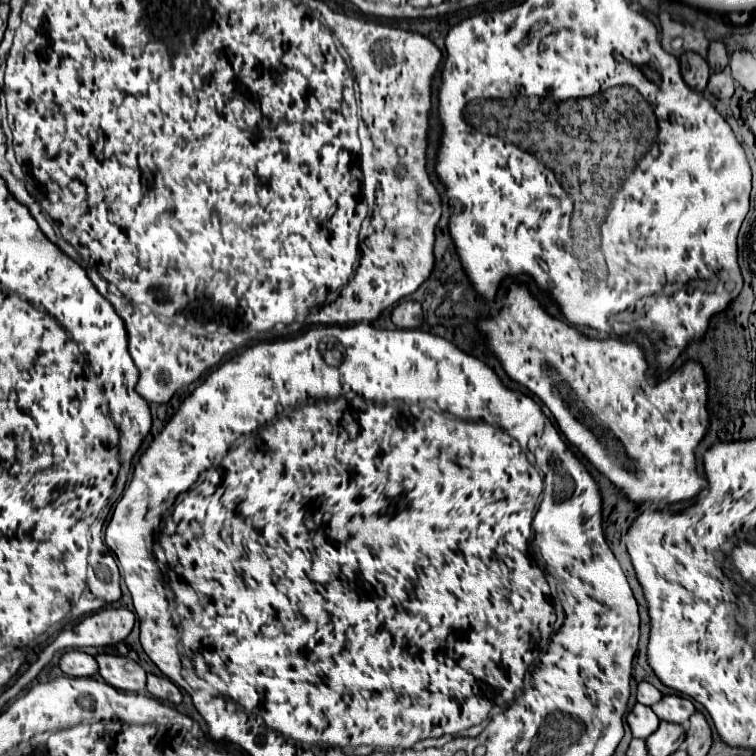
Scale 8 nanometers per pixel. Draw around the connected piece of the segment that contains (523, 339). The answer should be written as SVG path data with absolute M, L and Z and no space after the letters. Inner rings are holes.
M510 285L508 295L506 295L506 305L494 315L494 319L482 319L480 321L480 331L488 337L488 347L490 351L494 351L494 355L500 359L504 371L508 373L510 379L514 379L520 385L526 385L534 395L538 395L542 399L542 403L552 411L560 431L566 435L566 439L584 455L588 457L588 461L602 473L606 475L630 501L636 503L648 503L648 501L666 501L666 503L678 503L678 501L686 501L696 497L702 491L702 481L700 475L696 471L696 459L694 459L694 449L696 445L702 441L706 429L708 429L708 409L706 409L706 393L708 393L708 385L706 385L706 377L704 377L704 369L702 365L698 365L696 361L688 361L684 363L682 369L674 371L670 377L666 377L666 381L648 381L648 363L644 359L642 349L636 343L624 343L622 339L606 339L606 341L598 341L598 339L590 339L580 335L574 327L550 317L540 303L530 295L530 291L524 285Z

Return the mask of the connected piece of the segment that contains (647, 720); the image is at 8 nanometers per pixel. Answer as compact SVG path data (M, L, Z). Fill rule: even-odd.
M636 703L628 715L628 725L630 725L634 737L646 739L648 735L652 735L658 729L660 719L656 717L656 713L650 707Z

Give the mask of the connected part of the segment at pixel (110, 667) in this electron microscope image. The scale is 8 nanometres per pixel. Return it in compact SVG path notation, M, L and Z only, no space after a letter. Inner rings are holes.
M96 655L96 661L100 665L100 675L106 683L120 691L144 693L146 671L136 661L120 655Z

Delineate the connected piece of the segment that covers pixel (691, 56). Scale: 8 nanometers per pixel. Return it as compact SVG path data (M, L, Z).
M682 53L680 57L680 69L684 81L694 89L702 91L708 83L708 63L696 53Z

